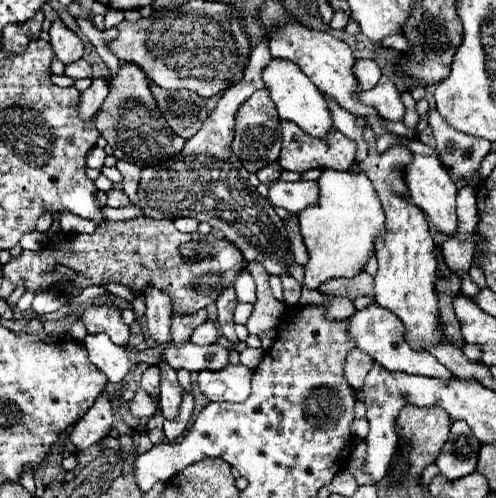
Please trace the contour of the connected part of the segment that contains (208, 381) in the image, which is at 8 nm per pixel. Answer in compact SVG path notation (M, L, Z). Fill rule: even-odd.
M227 364L223 370L201 370L199 388L209 400L243 402L251 394L253 370L243 364Z

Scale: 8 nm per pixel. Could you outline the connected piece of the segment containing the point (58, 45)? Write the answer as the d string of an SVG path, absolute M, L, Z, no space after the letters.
M55 18L53 24L51 24L51 30L49 30L49 44L55 52L55 56L63 62L63 64L69 64L69 62L75 62L83 56L83 42L81 38L71 32L63 22L61 18Z

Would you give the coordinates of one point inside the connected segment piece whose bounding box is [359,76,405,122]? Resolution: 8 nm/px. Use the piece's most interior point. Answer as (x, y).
(385, 98)

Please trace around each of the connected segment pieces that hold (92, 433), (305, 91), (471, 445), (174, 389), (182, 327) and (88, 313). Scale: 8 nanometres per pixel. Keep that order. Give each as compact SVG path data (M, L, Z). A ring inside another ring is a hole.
M101 392L89 412L71 430L71 442L77 450L87 450L89 446L103 440L113 426L113 402L109 392Z
M271 60L271 64L263 70L263 80L265 80L265 88L271 92L271 98L277 104L279 118L295 122L305 134L313 138L325 138L335 128L327 100L317 90L317 86L313 86L313 82L305 78L305 74L299 70L297 64L283 62L283 60Z
M453 420L449 440L441 448L441 454L437 458L439 474L443 474L449 480L457 480L461 476L467 476L475 472L477 460L479 460L479 440L471 432L465 420Z
M159 366L159 370L161 370L161 394L159 394L161 412L165 420L175 420L183 400L183 388L177 380L177 372L169 370L169 366Z
M199 310L195 314L173 314L171 324L171 342L187 342L197 326L207 320L207 310Z
M111 302L89 306L81 314L81 320L85 322L87 332L105 332L117 346L125 346L129 340L131 332L121 318L121 308L113 306Z

